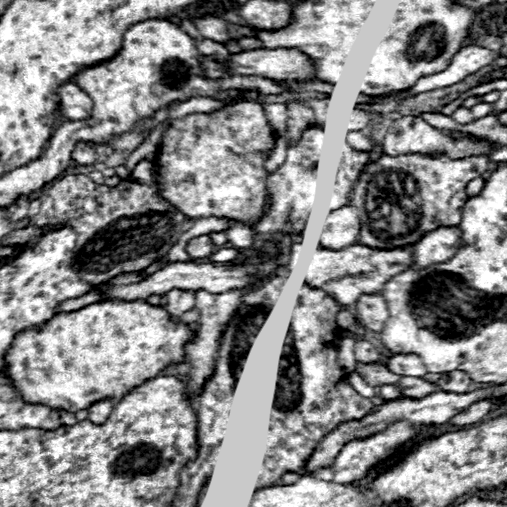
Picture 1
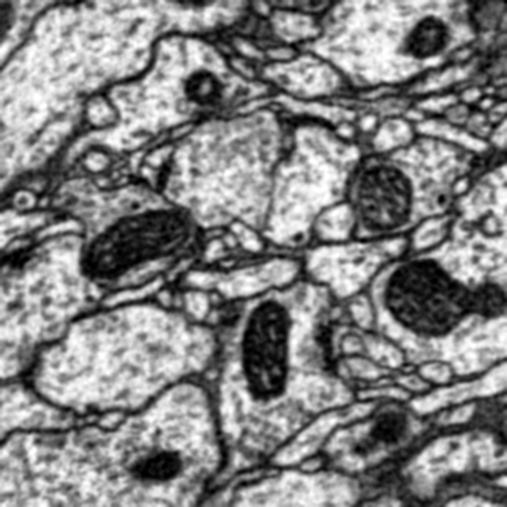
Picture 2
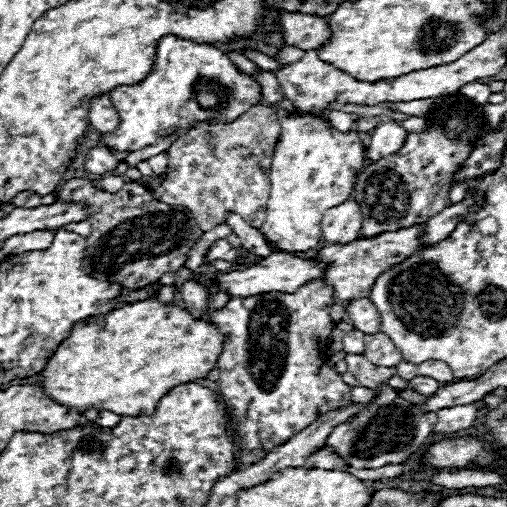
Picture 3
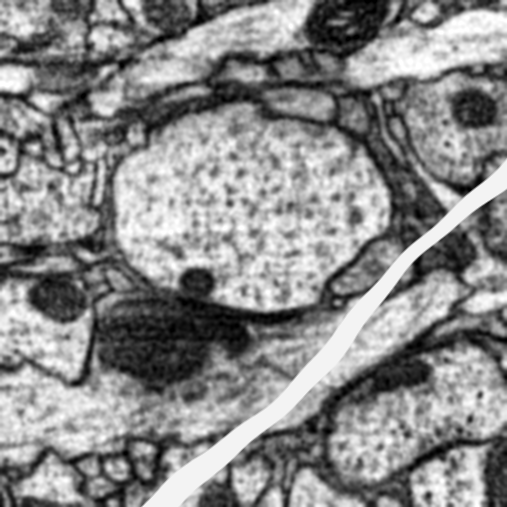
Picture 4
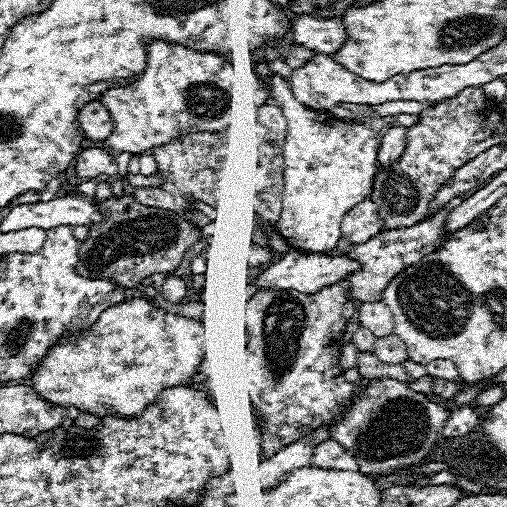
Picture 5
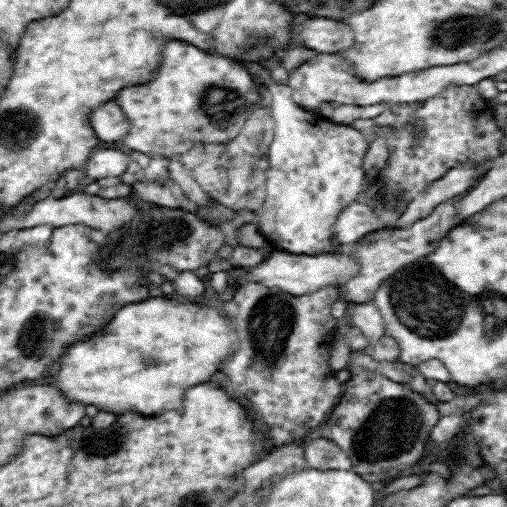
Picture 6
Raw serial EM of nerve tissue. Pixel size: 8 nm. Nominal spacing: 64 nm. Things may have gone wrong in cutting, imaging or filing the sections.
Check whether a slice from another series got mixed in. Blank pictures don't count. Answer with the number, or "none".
4

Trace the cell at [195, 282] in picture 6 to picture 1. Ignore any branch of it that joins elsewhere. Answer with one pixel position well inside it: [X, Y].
[178, 301]

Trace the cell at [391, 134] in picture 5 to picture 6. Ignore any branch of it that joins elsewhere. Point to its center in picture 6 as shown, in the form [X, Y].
[378, 157]

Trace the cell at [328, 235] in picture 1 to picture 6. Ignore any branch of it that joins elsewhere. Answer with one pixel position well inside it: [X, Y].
[358, 221]

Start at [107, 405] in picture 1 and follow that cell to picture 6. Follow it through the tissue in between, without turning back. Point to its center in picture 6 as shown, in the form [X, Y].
[102, 421]

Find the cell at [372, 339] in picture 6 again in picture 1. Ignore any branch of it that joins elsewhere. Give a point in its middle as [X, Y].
[371, 313]

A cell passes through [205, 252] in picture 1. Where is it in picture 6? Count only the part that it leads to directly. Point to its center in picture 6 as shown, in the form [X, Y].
[242, 256]

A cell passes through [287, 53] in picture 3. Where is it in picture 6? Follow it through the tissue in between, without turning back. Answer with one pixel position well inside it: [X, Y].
[294, 60]

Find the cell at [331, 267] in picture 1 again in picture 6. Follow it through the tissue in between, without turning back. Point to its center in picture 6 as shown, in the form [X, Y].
[382, 257]

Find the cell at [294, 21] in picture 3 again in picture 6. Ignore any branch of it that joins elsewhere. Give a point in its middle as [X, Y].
[327, 35]

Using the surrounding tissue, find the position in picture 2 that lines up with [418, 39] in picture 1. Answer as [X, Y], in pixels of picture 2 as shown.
[409, 35]

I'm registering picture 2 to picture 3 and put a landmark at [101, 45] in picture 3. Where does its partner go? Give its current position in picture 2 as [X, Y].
[101, 45]

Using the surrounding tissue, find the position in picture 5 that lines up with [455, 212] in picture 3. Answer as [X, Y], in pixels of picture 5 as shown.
[463, 211]

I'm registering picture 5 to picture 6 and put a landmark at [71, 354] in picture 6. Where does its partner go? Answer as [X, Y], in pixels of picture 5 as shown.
[56, 355]

